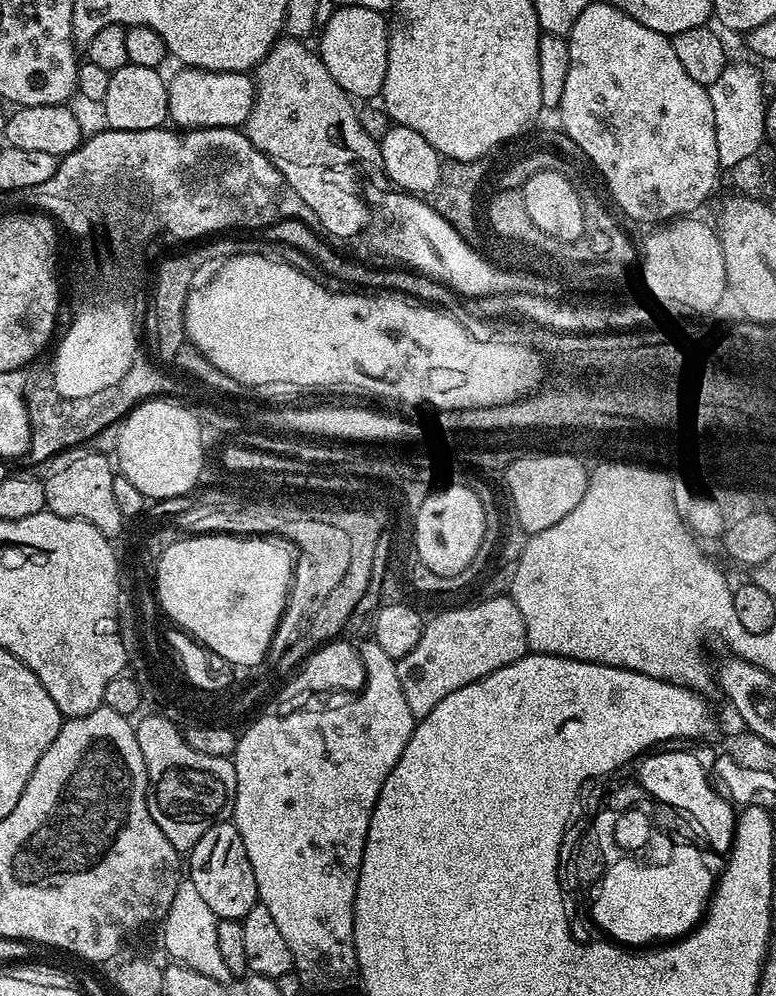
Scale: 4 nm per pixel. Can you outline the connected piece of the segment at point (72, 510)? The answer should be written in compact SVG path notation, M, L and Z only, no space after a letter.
M84 451L76 454L81 456L74 457L69 464L62 465L52 477L44 480L47 511L62 518L90 522L90 526L97 528L103 536L116 538L126 524L126 517L122 510L118 510L118 502L114 498L113 461L100 452Z

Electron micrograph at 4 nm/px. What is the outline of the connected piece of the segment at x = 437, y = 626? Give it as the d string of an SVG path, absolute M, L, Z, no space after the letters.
M511 595L496 596L468 608L440 610L433 616L436 617L425 623L422 638L418 638L418 646L396 661L402 694L406 694L410 714L417 718L430 714L430 710L434 710L434 706L438 706L446 694L454 694L454 690L462 690L462 686L470 686L470 682L494 674L494 670L502 670L502 666L510 666L510 662L522 658L529 651L526 622Z

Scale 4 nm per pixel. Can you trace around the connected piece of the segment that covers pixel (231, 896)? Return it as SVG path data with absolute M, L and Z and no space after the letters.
M221 822L210 826L202 838L198 838L196 845L186 856L186 876L194 882L198 894L206 901L206 906L215 914L217 920L243 921L246 914L250 914L252 907L258 903L254 870L250 870L250 858L246 858L246 846L242 846L242 834L238 834L236 825L231 822Z

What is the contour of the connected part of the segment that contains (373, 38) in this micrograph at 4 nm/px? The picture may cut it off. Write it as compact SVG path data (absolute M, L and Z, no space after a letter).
M337 6L329 14L328 21L325 24L323 21L319 36L320 58L342 90L360 102L371 101L371 96L379 97L383 93L388 62L388 20L385 13L366 6Z

